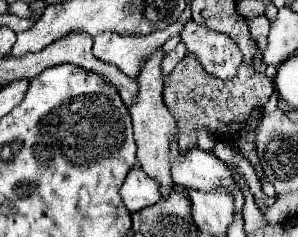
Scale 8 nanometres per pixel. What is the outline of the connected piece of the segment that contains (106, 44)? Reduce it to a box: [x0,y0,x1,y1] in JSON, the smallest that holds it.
[93,22,183,78]

